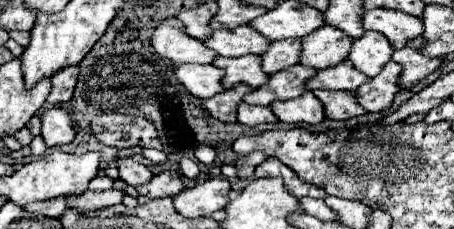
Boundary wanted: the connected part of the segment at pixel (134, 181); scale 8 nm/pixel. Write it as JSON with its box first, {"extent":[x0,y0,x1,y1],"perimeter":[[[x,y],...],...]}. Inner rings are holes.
{"extent":[118,158,152,186],"perimeter":[[[120,158],[118,160],[118,170],[120,170],[120,178],[128,184],[128,186],[142,186],[142,184],[146,184],[146,182],[150,182],[152,180],[152,172],[146,168],[146,166],[142,166],[142,164],[138,164],[138,162],[134,162],[132,158]]]}

